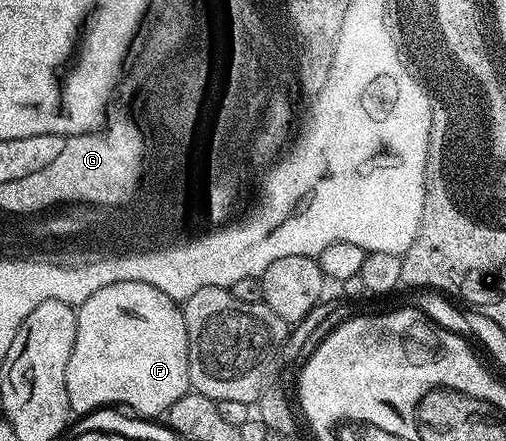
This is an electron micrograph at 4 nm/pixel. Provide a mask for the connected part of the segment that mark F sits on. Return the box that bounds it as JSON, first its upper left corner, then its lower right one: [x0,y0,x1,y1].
[65,281,191,416]

